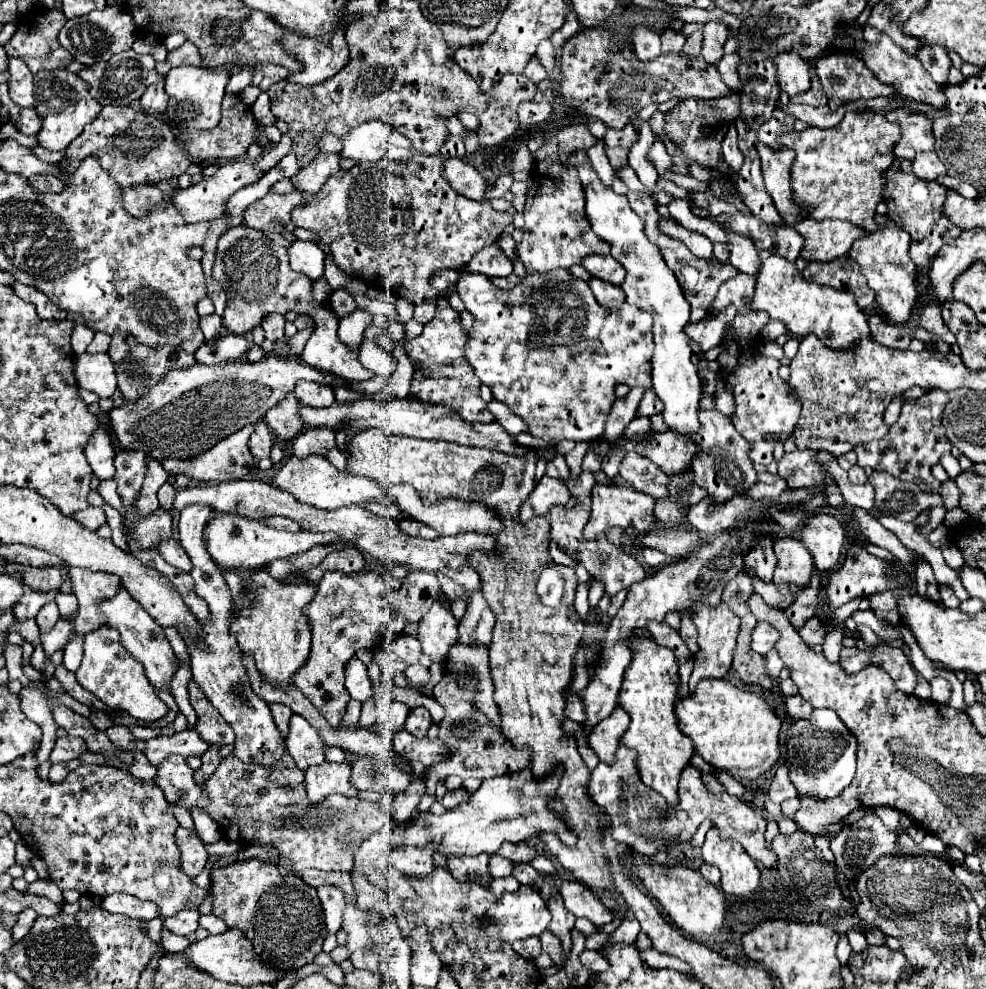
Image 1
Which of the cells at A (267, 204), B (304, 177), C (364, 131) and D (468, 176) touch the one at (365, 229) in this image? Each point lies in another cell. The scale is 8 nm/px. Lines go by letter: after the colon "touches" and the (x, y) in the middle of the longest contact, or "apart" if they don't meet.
A: touches (298, 205)
B: touches (324, 183)
C: touches (370, 161)
D: touches (453, 188)

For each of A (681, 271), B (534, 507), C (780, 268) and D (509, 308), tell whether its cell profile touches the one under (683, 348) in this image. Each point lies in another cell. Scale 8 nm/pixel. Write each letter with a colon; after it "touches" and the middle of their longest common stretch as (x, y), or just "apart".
A: touches (682, 291)
B: apart
C: apart
D: touches (652, 334)

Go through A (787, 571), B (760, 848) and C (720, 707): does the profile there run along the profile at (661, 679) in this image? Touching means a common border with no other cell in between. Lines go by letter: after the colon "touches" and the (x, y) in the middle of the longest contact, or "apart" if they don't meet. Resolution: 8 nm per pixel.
A: apart
B: touches (678, 784)
C: touches (680, 729)

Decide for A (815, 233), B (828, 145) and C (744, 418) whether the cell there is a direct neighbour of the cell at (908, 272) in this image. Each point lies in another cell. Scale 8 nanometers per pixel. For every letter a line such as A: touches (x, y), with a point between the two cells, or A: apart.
A: touches (857, 240)
B: touches (877, 223)
C: apart

